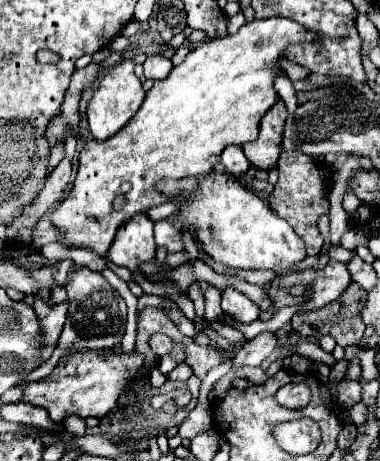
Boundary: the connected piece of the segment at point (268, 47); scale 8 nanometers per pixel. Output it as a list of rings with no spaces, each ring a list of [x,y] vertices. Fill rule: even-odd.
[[[273,16],[265,20],[253,20],[223,40],[209,40],[191,50],[183,64],[175,66],[165,80],[153,84],[139,112],[127,126],[123,126],[121,132],[107,138],[105,142],[91,140],[85,144],[79,156],[79,170],[73,190],[51,214],[51,222],[59,228],[63,240],[71,242],[71,246],[85,246],[103,256],[109,250],[117,228],[125,220],[129,220],[133,214],[147,212],[151,206],[167,202],[167,198],[153,188],[155,182],[169,176],[185,178],[205,174],[221,162],[221,152],[225,146],[243,146],[255,140],[259,134],[259,120],[279,98],[275,90],[275,78],[285,74],[279,66],[279,60],[285,56],[287,46],[315,40],[321,40],[317,32],[305,30],[301,24],[289,18]],[[125,182],[129,184],[127,192],[123,192]]]

